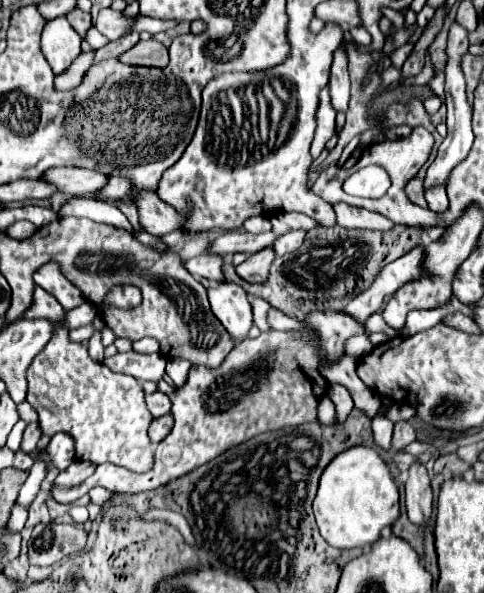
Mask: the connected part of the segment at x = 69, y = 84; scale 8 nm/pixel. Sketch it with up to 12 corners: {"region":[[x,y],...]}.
{"region":[[80,54],[64,74],[56,90],[74,90],[90,68],[94,54]]}

